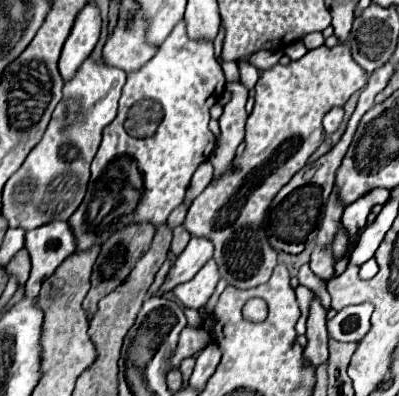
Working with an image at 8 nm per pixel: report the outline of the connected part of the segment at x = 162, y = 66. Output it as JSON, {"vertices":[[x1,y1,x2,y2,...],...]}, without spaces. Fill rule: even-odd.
{"vertices":[[179,22,173,28,169,38,159,46,157,54,143,68,127,74,127,84,123,86,117,118,103,130,103,142,91,162,91,180,85,200,67,220,77,242,77,250,89,250,95,244,103,244,109,240,109,236,113,236,117,230,129,224,149,222,155,228,165,224,167,216,183,202,193,172,201,162,205,162,211,156,215,148,215,136,209,130,209,110,213,108,217,98,221,98,223,90,225,76,219,60,213,54,213,44,207,40,189,40,183,22],[139,100,155,100,163,108,163,120,151,138,133,138,127,134,123,126,129,108]]}

